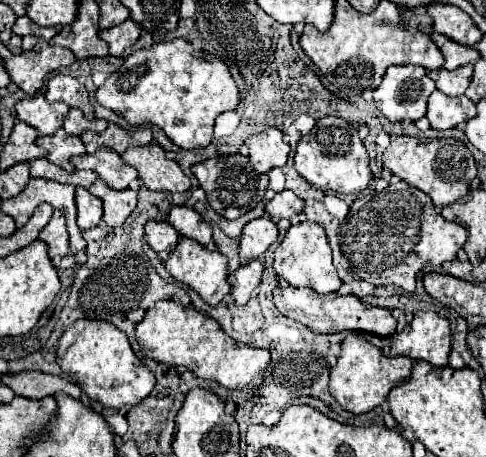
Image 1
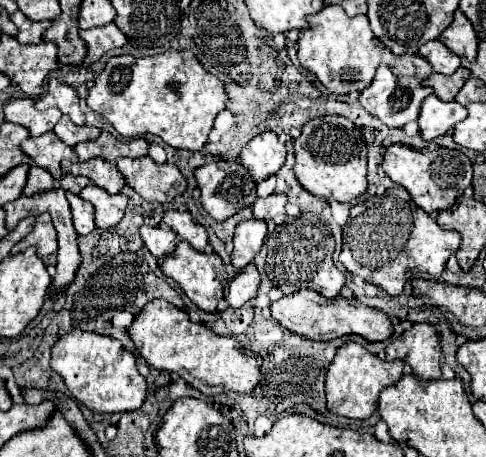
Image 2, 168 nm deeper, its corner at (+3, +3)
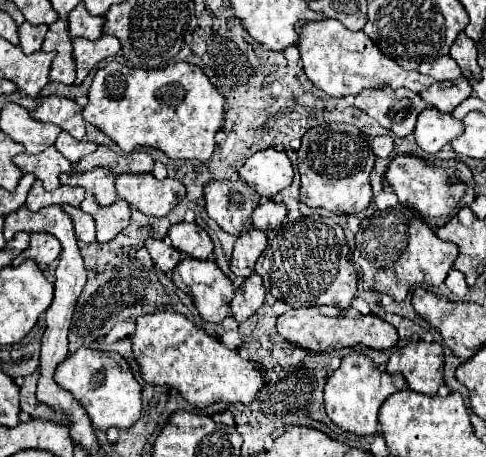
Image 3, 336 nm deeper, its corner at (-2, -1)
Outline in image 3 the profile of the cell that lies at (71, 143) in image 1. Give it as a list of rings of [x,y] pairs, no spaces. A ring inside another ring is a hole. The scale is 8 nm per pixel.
[[[49,147],[43,153],[37,153],[37,155],[21,153],[21,155],[13,157],[13,163],[23,173],[33,173],[35,179],[41,179],[41,183],[47,191],[53,191],[53,189],[59,187],[59,175],[61,173],[73,171],[71,163],[55,147]]]

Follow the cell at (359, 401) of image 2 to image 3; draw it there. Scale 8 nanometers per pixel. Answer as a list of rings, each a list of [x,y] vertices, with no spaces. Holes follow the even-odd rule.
[[[353,351],[347,357],[343,357],[339,369],[333,371],[331,377],[327,377],[325,411],[329,419],[343,431],[349,431],[355,435],[373,435],[377,431],[379,407],[389,395],[401,389],[405,389],[405,379],[399,373],[389,375],[387,371],[379,371],[367,355]]]

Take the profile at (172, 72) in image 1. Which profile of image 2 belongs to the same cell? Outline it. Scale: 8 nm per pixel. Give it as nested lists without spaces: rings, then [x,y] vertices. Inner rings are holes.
[[[170,49],[152,57],[110,57],[94,87],[88,89],[86,103],[92,111],[104,115],[122,137],[152,133],[174,149],[200,151],[216,115],[226,109],[228,95],[224,83],[206,71],[192,51]]]

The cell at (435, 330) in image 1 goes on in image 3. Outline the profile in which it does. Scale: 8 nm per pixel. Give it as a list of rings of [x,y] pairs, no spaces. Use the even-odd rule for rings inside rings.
[[[407,343],[387,363],[387,373],[401,373],[409,389],[435,395],[443,383],[443,347],[439,343]]]

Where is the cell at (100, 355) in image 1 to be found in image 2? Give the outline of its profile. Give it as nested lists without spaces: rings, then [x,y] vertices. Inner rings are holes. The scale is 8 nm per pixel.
[[[74,329],[52,347],[52,369],[62,375],[76,401],[94,413],[124,413],[140,409],[146,399],[146,379],[136,369],[136,357],[114,337]]]

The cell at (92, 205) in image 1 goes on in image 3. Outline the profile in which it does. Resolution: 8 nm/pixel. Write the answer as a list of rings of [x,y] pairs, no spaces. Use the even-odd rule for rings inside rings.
[[[63,205],[65,213],[71,217],[73,221],[73,229],[75,229],[75,237],[83,243],[93,243],[95,241],[95,225],[93,225],[93,217],[89,217],[87,213],[83,213],[79,207],[71,207],[71,205]]]

